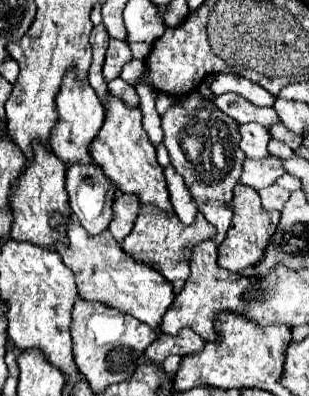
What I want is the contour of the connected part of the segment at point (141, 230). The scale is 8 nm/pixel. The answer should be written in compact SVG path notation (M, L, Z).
M141 205L135 227L123 239L121 247L133 259L147 263L157 273L161 273L165 279L169 279L175 293L179 293L183 289L181 285L189 277L189 255L191 255L193 245L197 245L197 243L201 243L213 235L215 235L215 227L205 219L203 213L197 213L193 225L183 225L177 215L161 213L161 209L153 209L153 205Z

